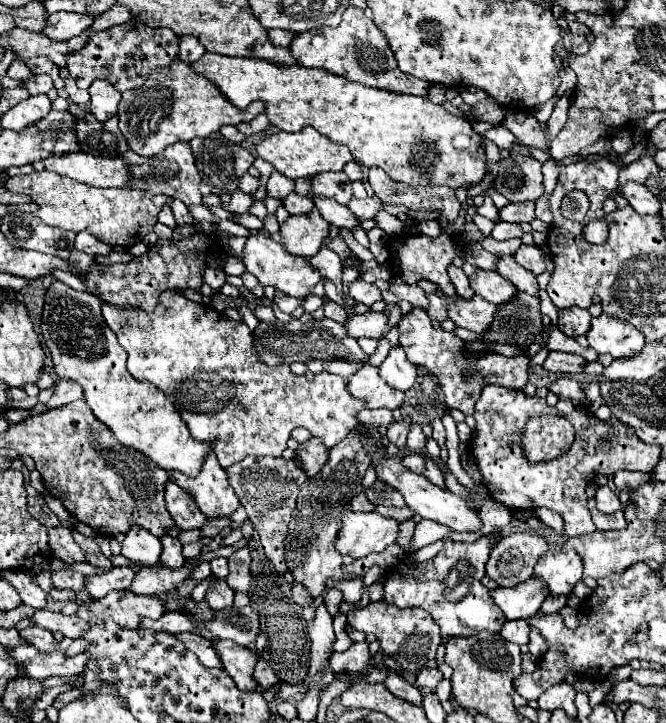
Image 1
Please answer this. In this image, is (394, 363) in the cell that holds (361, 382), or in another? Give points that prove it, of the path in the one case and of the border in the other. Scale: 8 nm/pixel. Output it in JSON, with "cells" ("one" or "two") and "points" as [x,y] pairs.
{"cells":"two","points":[[378,368],[383,380],[391,388],[405,392]]}

